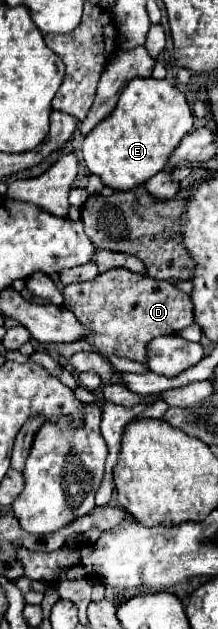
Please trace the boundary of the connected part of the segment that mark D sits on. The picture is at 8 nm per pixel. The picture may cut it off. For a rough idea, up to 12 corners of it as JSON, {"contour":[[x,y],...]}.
{"contour":[[113,268],[65,302],[101,352],[145,364],[193,324],[189,294]]}

